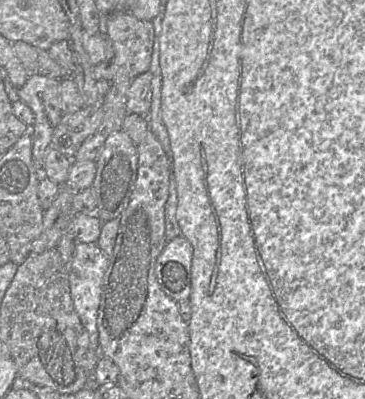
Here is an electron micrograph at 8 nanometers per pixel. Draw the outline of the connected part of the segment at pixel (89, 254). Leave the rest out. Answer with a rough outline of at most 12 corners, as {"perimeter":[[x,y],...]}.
{"perimeter":[[75,241],[69,286],[94,346],[109,257],[97,243]]}

